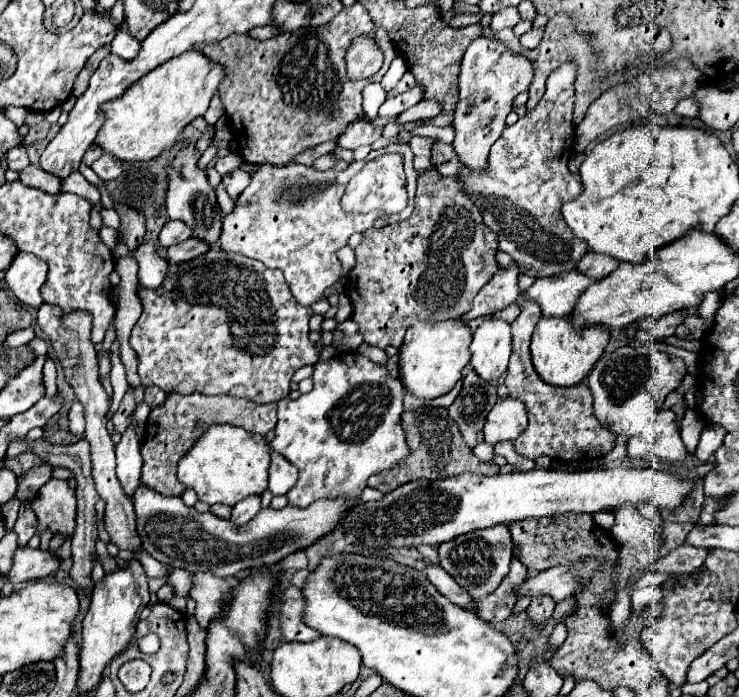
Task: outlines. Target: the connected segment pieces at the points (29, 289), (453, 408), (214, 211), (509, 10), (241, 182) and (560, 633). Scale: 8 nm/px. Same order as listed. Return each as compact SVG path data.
M18 253L18 257L12 261L10 269L6 271L6 283L10 291L28 307L38 309L44 299L40 295L40 287L46 281L46 263L38 259L36 255Z
M474 371L464 377L464 385L456 401L450 405L448 415L460 427L464 443L474 449L480 443L482 427L486 423L486 415L494 407L498 395L492 383L484 383Z
M186 143L174 157L174 161L168 167L168 191L166 191L166 209L170 219L180 219L188 223L194 229L194 237L208 239L208 243L216 245L222 229L222 211L216 203L216 191L208 185L206 171L198 167L200 153L196 151L196 145Z
M506 7L504 11L498 11L498 13L494 13L494 15L492 15L490 29L496 33L496 31L500 31L500 29L514 27L518 21L520 21L518 9L516 9L516 7Z
M234 169L232 173L228 173L228 175L222 177L222 183L224 183L228 195L230 195L232 199L236 199L236 197L248 187L250 175L248 175L246 171L242 171L242 169Z
M560 623L560 625L554 627L554 631L552 631L550 639L548 639L548 649L556 651L564 643L564 639L566 639L566 627L564 627L564 623Z

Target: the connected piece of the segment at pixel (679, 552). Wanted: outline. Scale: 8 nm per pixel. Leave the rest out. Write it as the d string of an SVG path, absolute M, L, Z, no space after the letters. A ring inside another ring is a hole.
M682 545L678 549L674 549L672 553L668 553L666 557L660 557L650 571L666 571L666 573L676 573L676 575L684 575L684 573L694 573L706 559L710 551L708 549L698 549L692 545Z

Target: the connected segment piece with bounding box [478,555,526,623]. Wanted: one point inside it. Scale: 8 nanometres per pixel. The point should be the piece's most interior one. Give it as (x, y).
(496, 607)

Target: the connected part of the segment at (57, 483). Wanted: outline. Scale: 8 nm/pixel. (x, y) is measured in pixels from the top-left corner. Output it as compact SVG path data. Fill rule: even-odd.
M50 479L39 489L30 505L38 517L36 535L50 529L52 535L72 539L76 527L76 493L70 489L68 481Z

